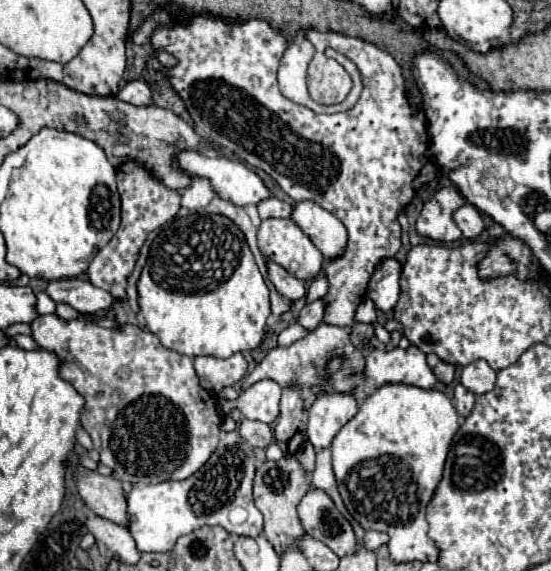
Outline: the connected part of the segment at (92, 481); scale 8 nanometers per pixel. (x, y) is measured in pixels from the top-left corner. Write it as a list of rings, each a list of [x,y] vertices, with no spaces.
[[[78,467],[78,491],[90,511],[116,525],[128,527],[128,503],[122,483],[114,477],[104,477],[96,471]]]

